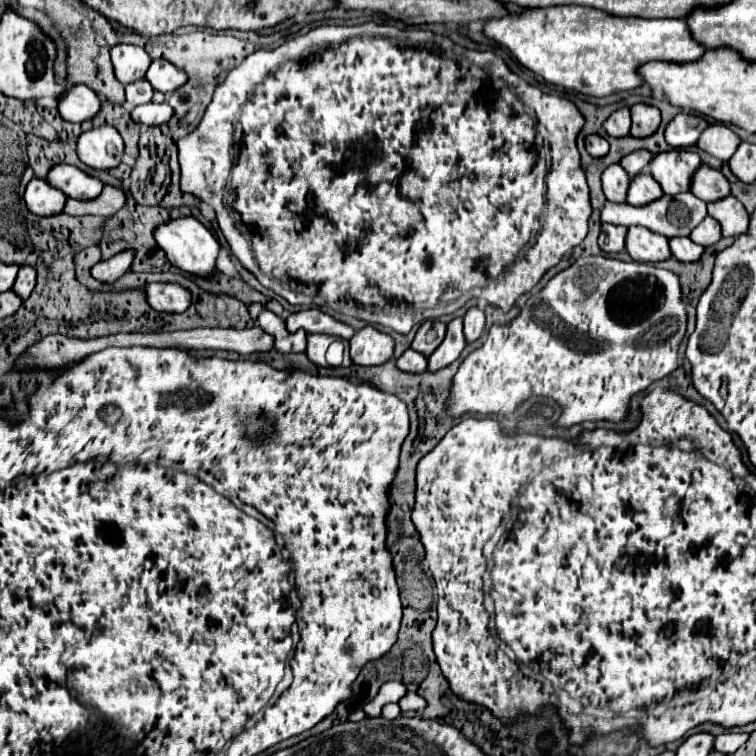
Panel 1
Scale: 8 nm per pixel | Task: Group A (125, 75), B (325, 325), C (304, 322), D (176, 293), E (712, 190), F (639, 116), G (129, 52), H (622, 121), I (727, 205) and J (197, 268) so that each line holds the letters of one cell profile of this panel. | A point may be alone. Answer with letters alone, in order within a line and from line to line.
A G
B C
D
E
F
H
I
J

